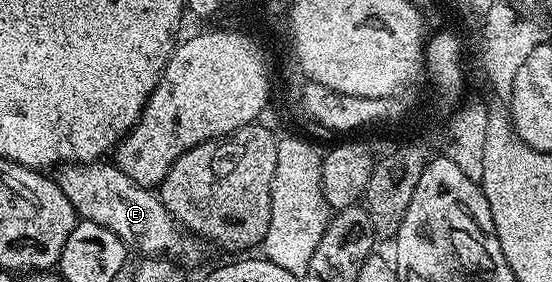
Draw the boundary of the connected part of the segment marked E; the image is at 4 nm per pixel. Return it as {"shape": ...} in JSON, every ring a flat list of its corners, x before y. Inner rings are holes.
{"shape":[[73,162,63,165,55,173,54,179,62,194,66,194,70,206,74,206,80,220,106,226,106,230,118,234,120,241,128,245,133,253,141,252,139,255,144,258,167,258,180,266,196,264,203,258,205,245,176,223,159,195,153,189,134,182,134,178,126,178,115,163]]}

